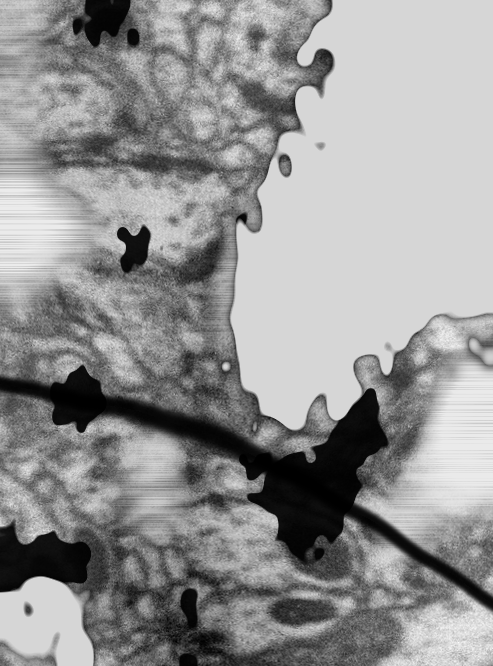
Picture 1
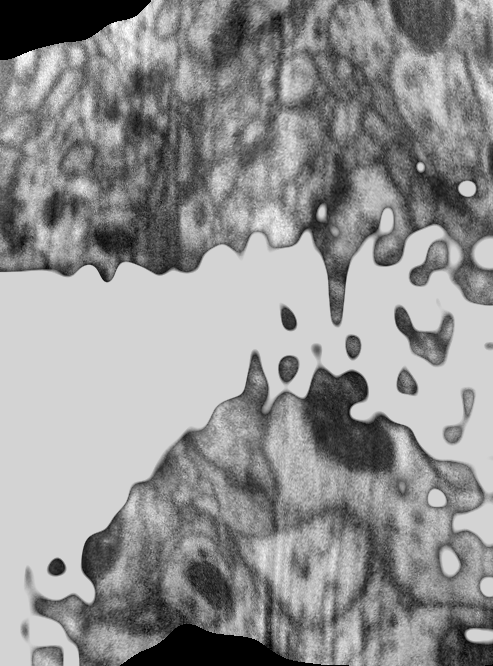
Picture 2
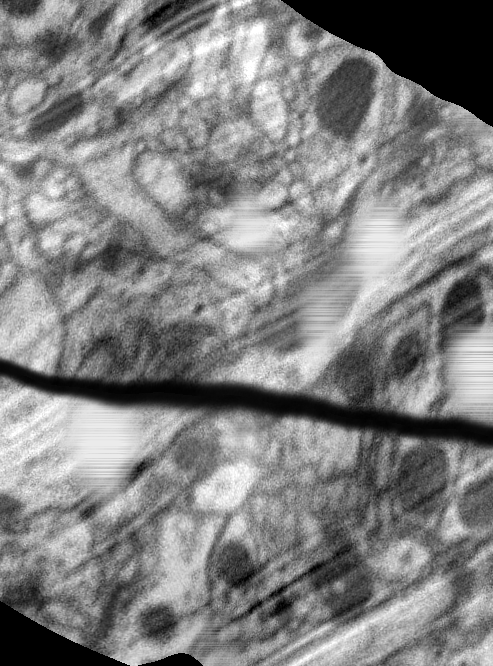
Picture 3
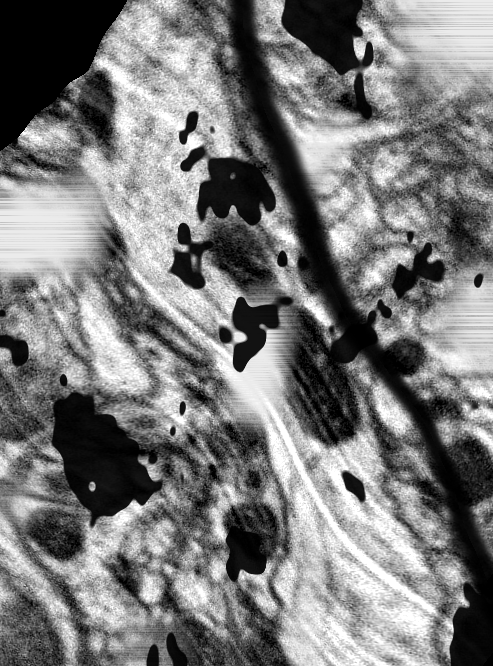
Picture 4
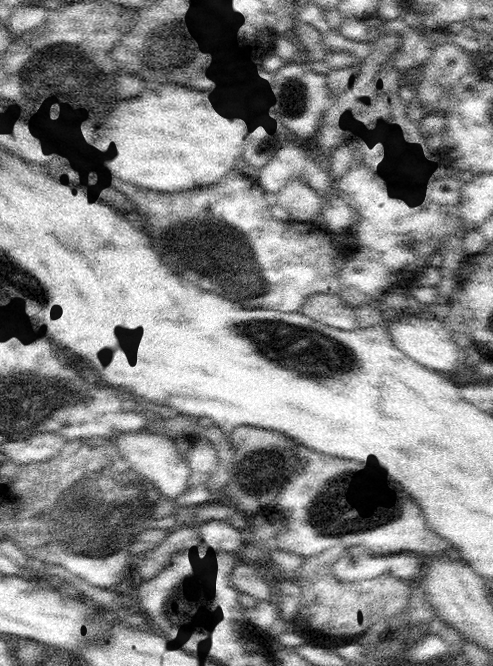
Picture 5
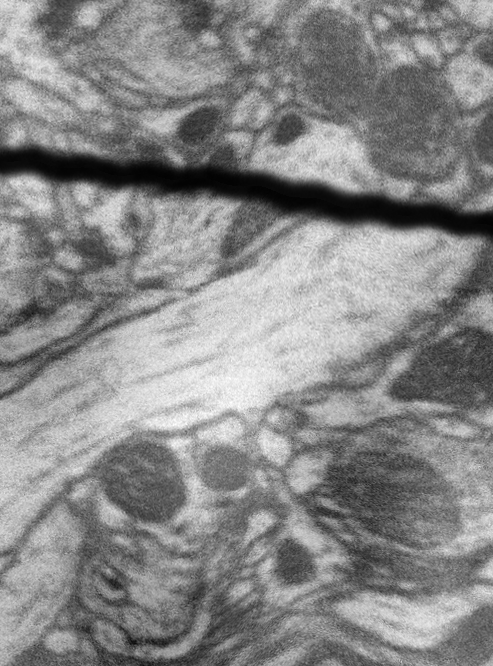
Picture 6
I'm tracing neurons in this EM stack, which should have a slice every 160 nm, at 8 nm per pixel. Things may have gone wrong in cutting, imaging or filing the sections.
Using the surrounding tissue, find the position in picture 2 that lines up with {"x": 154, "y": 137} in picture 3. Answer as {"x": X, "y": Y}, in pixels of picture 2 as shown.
{"x": 404, "y": 175}

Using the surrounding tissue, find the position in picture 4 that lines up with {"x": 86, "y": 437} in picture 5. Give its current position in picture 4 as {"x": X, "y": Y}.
{"x": 75, "y": 308}

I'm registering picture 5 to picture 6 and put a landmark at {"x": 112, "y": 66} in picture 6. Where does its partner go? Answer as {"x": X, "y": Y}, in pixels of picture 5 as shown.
{"x": 371, "y": 35}

